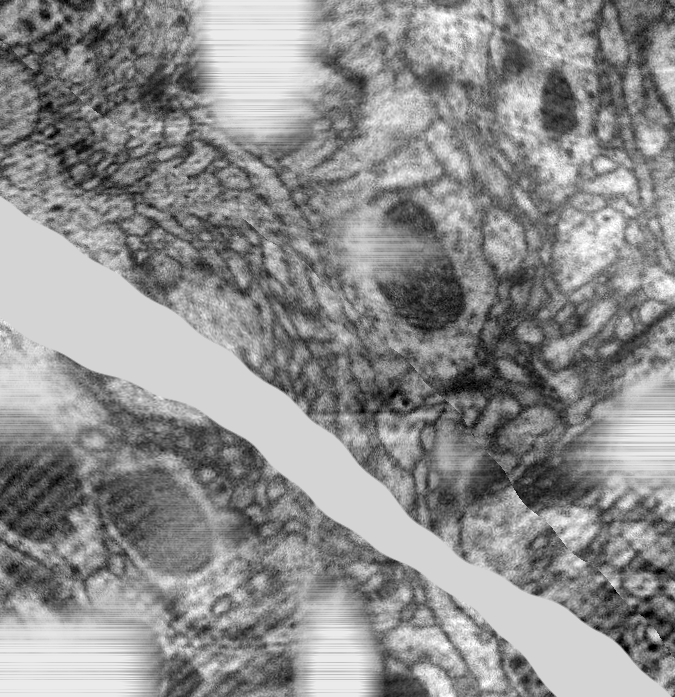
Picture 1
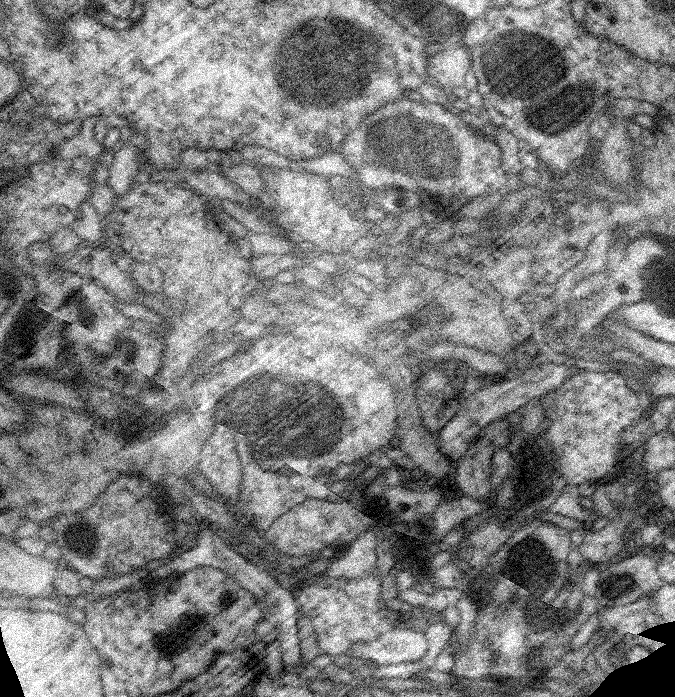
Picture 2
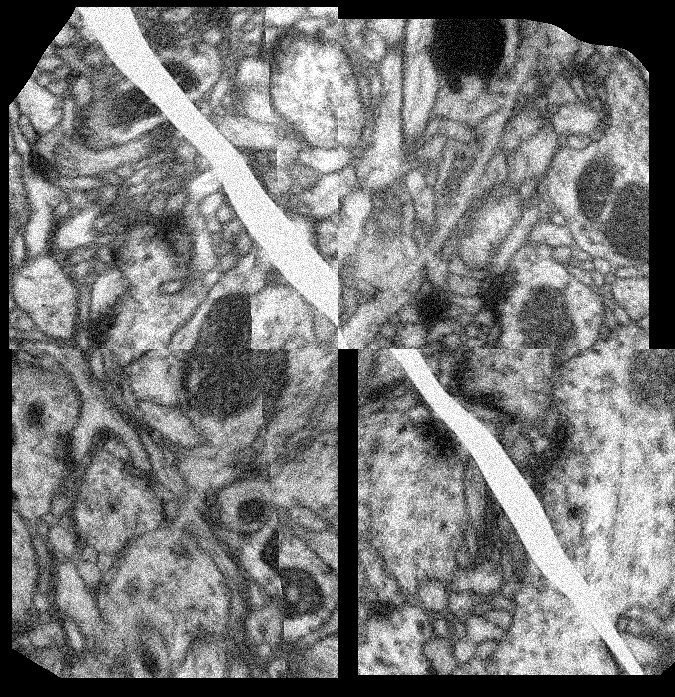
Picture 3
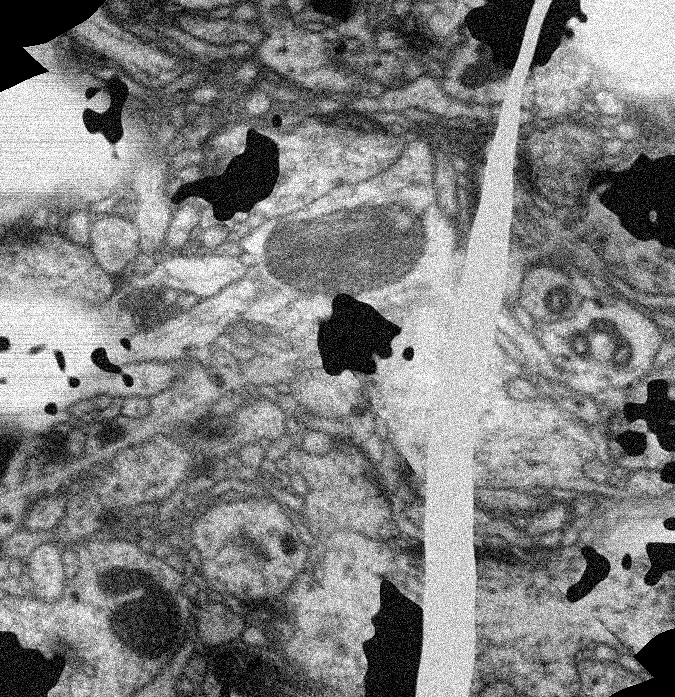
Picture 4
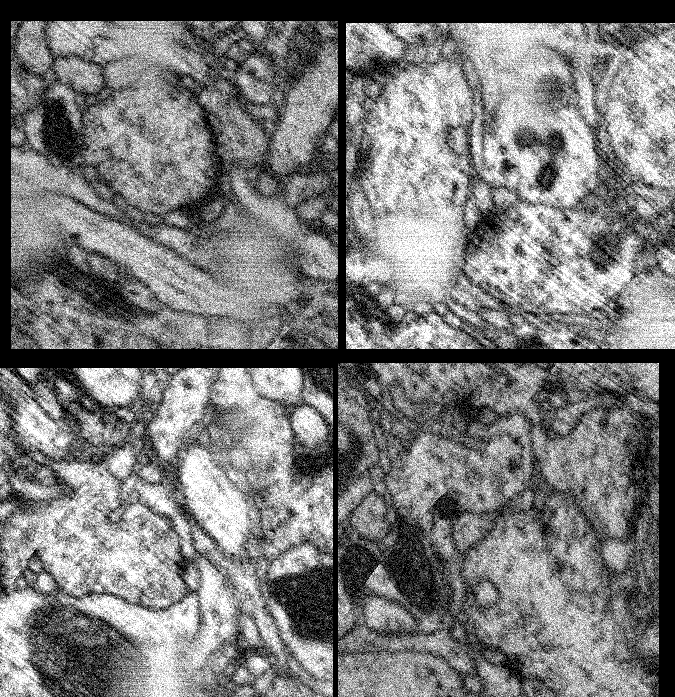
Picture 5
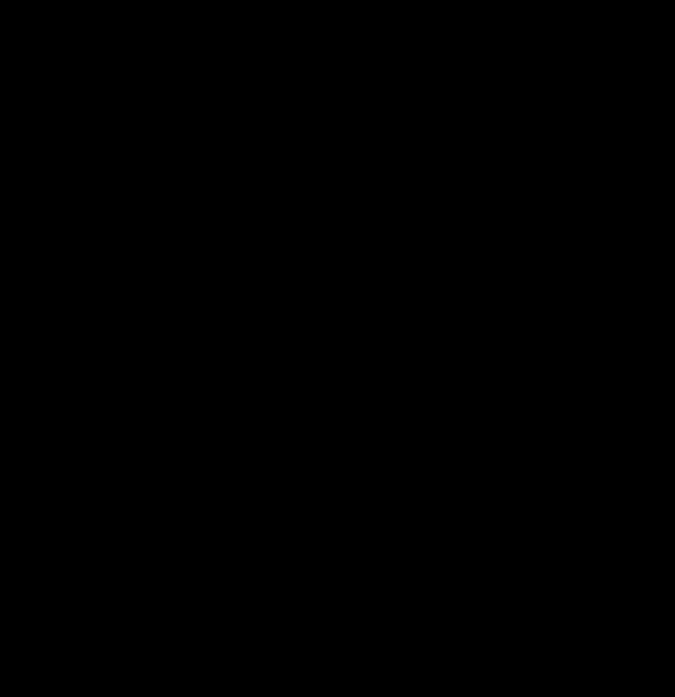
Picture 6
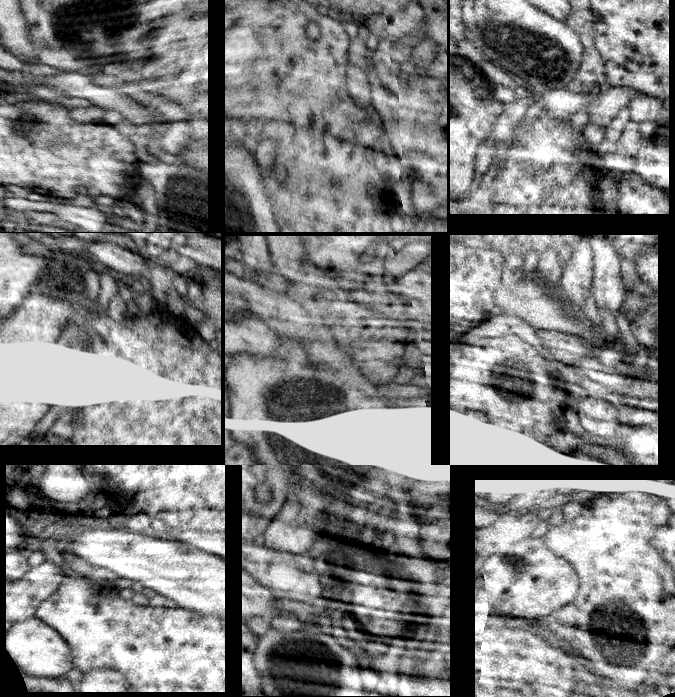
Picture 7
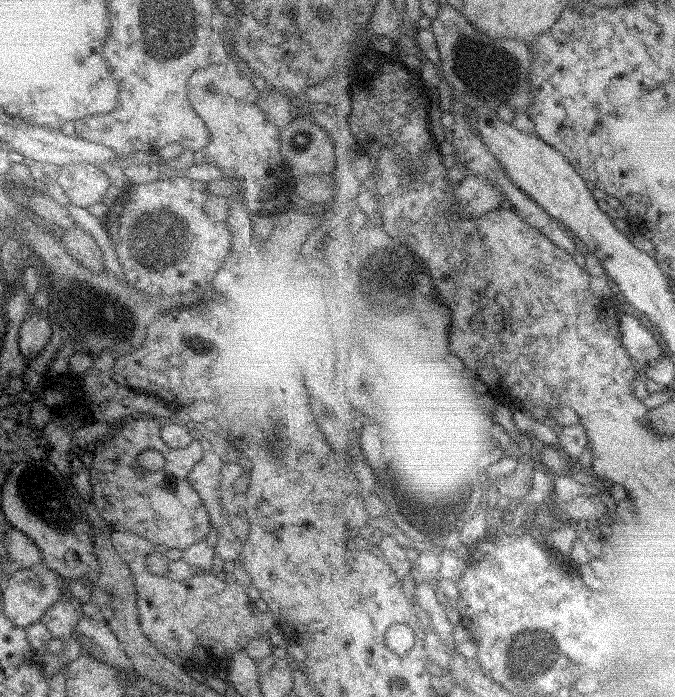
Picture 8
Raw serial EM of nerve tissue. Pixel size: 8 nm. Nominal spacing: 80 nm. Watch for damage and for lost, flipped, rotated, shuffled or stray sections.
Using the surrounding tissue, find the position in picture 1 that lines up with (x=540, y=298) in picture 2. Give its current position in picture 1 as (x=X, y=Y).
(x=353, y=582)

